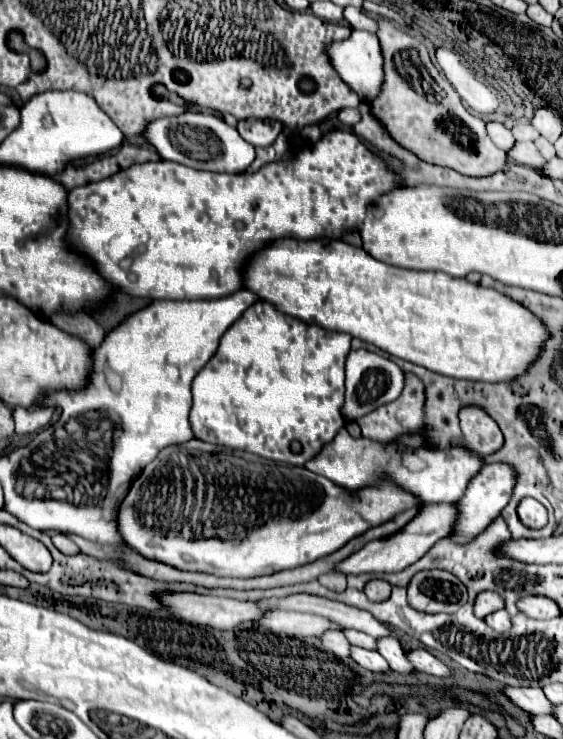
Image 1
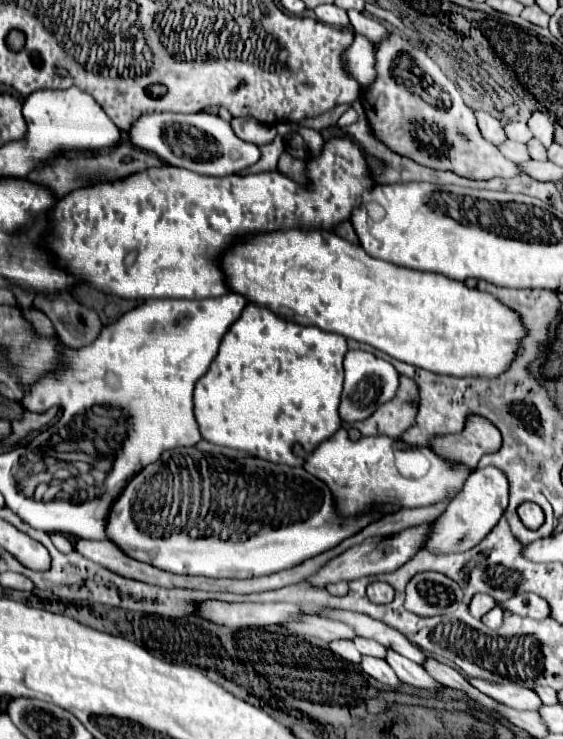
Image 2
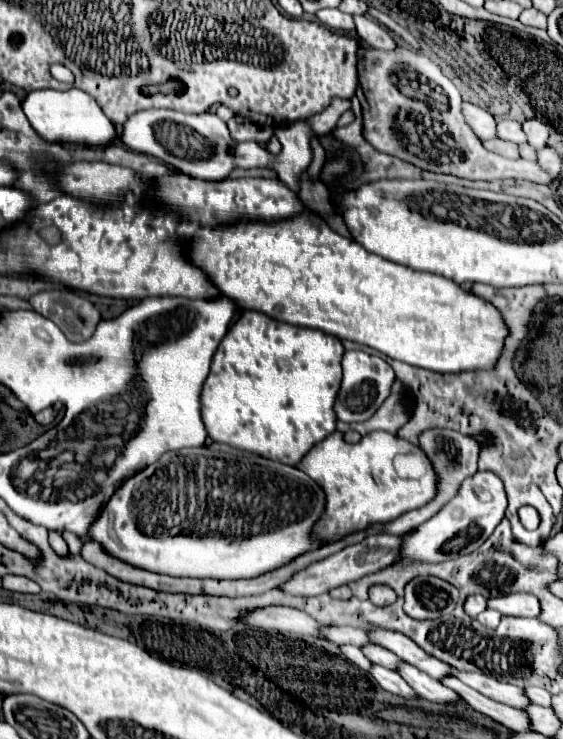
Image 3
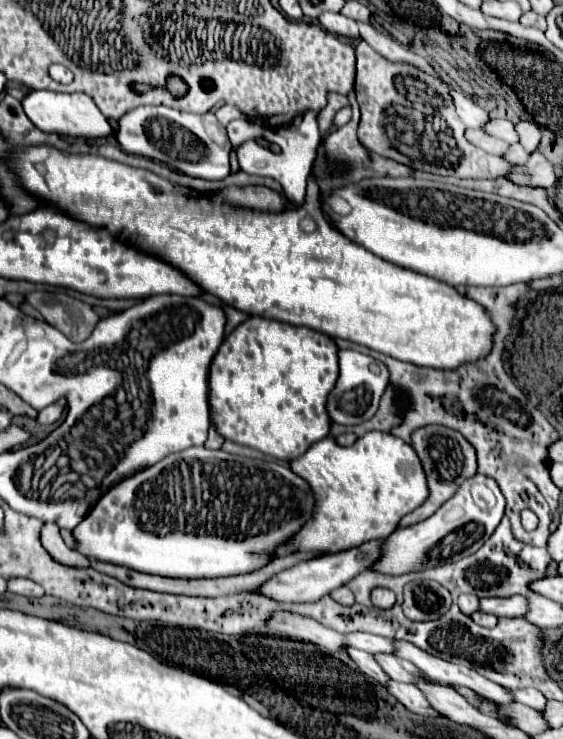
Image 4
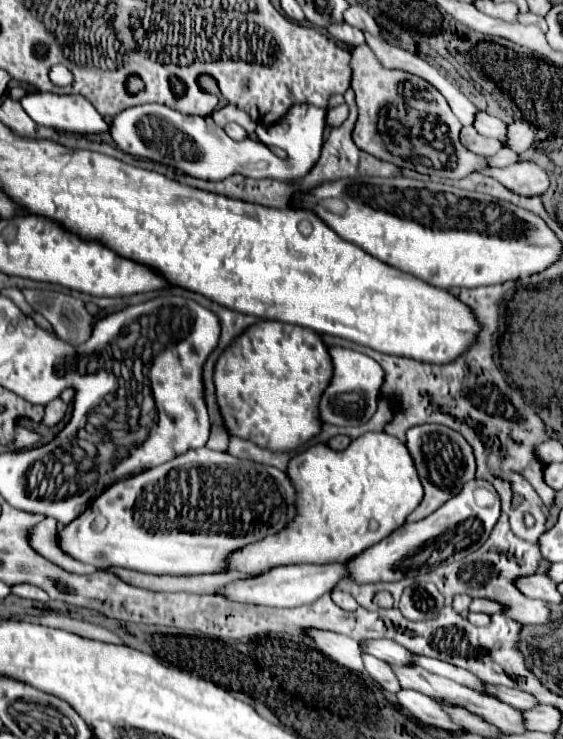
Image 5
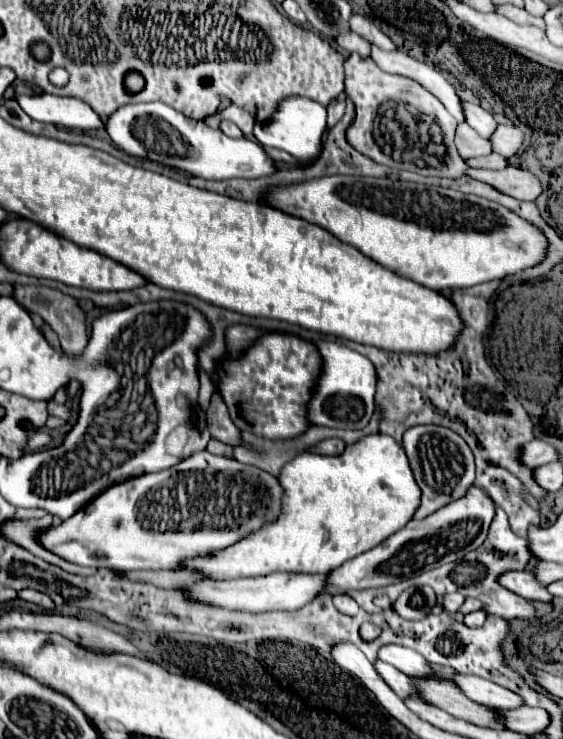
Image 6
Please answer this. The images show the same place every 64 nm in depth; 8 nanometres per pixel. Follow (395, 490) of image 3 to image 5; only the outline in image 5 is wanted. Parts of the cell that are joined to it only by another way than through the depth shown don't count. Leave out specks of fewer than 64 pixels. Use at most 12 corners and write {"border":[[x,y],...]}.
{"border":[[318,442],[286,472],[298,516],[232,554],[254,574],[348,560],[424,496],[406,444]]}

